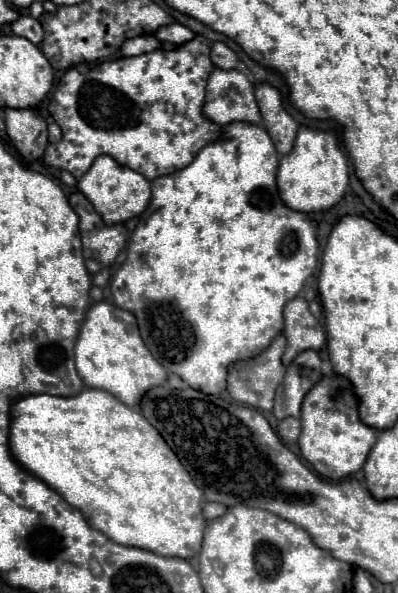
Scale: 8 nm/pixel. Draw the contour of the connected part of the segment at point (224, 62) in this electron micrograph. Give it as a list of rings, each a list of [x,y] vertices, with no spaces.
[[[215,42],[213,48],[211,48],[211,62],[213,62],[217,68],[221,68],[221,70],[231,70],[231,68],[237,66],[237,56],[235,56],[235,52],[233,52],[229,46],[225,46],[223,42]]]

